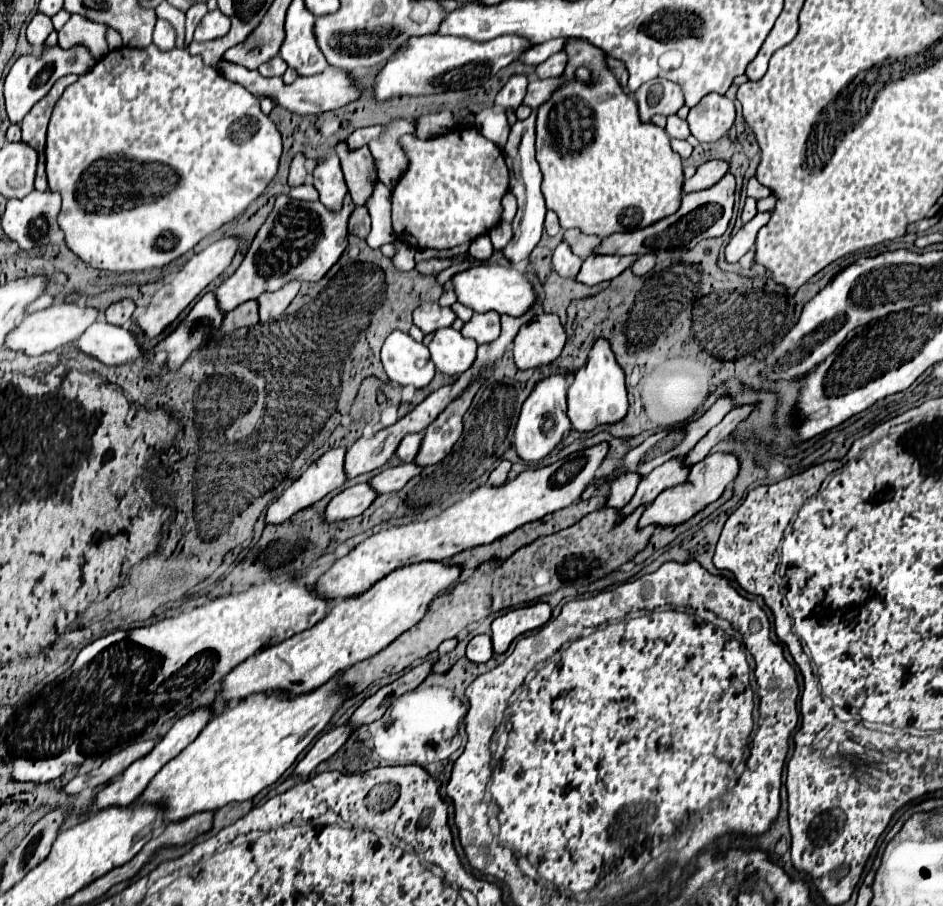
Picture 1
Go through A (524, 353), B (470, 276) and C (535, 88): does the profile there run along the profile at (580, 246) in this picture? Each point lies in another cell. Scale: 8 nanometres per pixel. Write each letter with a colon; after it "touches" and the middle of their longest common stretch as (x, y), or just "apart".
A: apart
B: apart
C: apart

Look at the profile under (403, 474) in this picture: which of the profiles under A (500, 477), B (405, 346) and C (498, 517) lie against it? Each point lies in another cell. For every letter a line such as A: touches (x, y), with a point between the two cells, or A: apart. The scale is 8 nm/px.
A: apart
B: apart
C: apart

